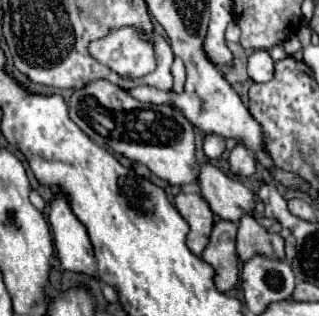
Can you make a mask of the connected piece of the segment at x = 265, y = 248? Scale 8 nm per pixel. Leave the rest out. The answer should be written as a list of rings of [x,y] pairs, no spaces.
[[[244,215],[240,219],[238,237],[236,237],[240,261],[248,261],[254,255],[278,259],[272,243],[274,243],[274,237],[270,237],[270,233],[252,215]]]

